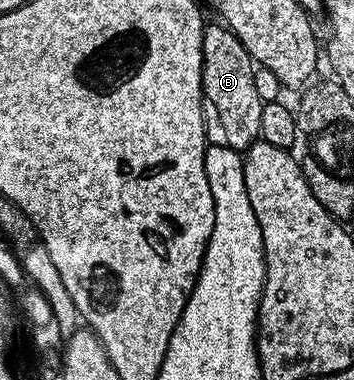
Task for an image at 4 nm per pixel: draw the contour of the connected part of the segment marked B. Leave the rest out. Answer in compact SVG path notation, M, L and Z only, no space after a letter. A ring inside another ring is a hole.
M226 25L219 27L204 26L203 29L203 97L204 100L215 110L214 121L207 125L207 142L217 147L228 147L240 153L246 152L248 147L253 146L259 139L259 130L261 129L261 109L264 102L257 95L254 73L256 64L251 62L249 53L245 45L228 29Z

